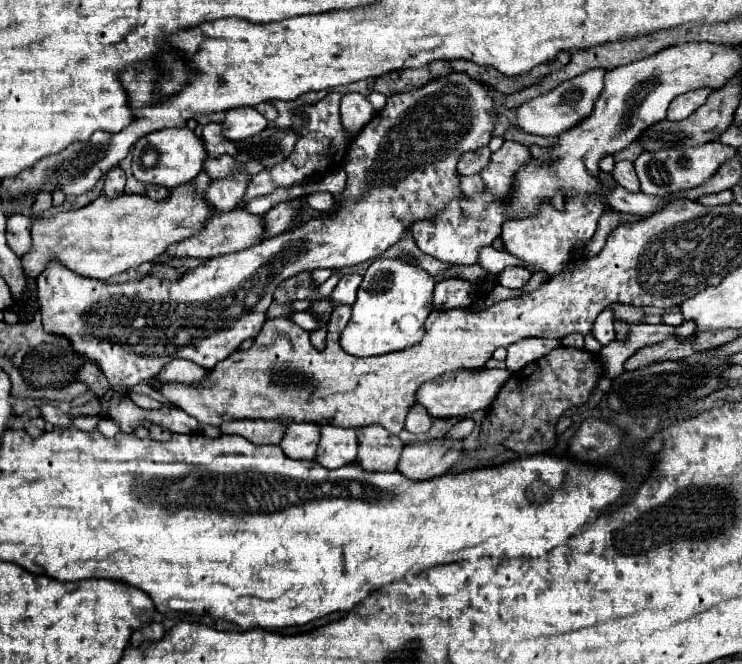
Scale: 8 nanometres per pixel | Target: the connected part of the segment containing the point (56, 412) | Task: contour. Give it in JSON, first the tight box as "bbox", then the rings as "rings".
{"bbox":[41,406,73,426],"rings":[[[41,406],[41,416],[51,422],[53,426],[73,426],[73,418],[63,414],[59,408],[55,406]]]}

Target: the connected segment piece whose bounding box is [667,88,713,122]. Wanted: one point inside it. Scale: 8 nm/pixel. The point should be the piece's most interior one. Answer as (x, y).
(680, 107)

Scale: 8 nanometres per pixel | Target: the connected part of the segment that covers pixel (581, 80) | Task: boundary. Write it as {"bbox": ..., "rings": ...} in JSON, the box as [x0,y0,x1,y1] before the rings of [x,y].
{"bbox":[517,70,609,136],"rings":[[[589,70],[587,74],[575,76],[563,84],[559,84],[555,90],[525,102],[523,106],[517,108],[517,126],[523,132],[531,132],[531,134],[539,134],[539,136],[559,136],[571,128],[575,128],[593,112],[593,104],[599,98],[599,92],[603,90],[607,72],[609,70]]]}

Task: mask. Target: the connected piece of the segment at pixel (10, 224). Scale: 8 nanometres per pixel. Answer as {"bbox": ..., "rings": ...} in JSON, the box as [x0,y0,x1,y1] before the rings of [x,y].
{"bbox":[6,215,32,257],"rings":[[[13,215],[6,224],[7,244],[17,254],[22,257],[32,249],[31,220],[24,215]]]}

